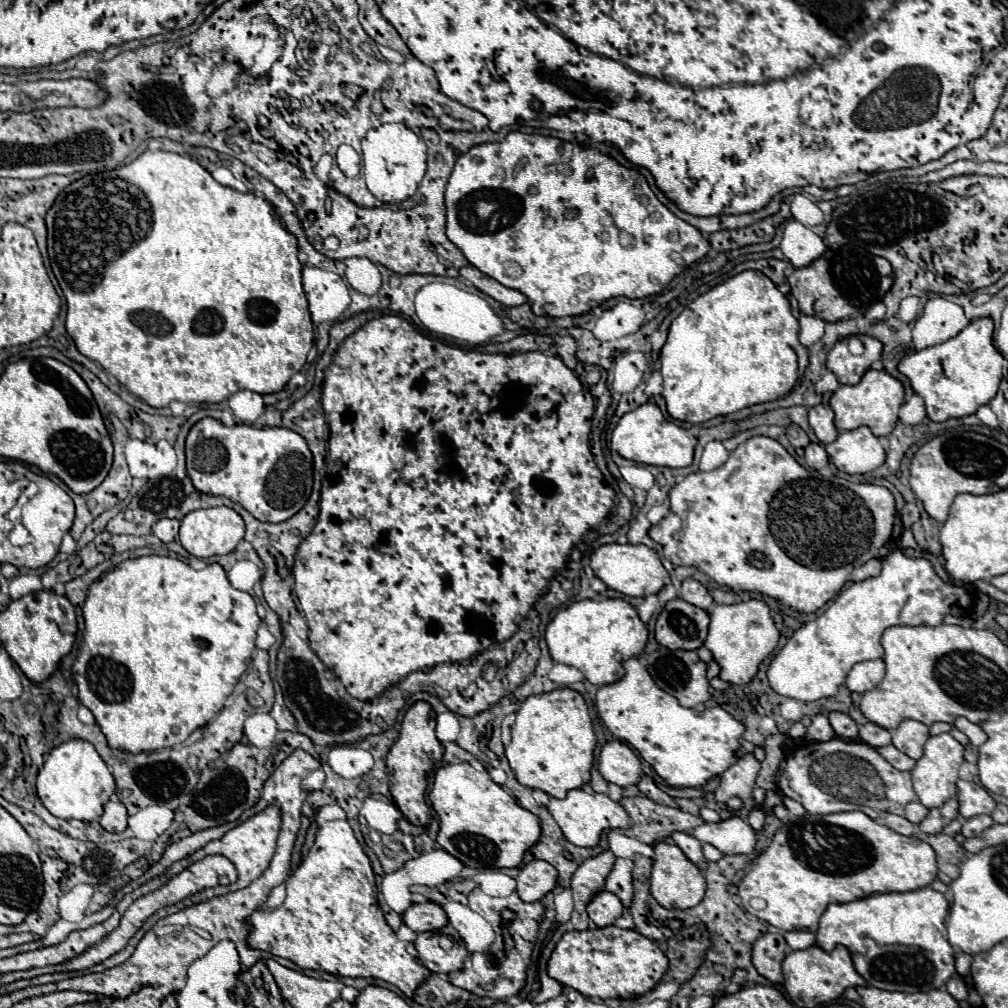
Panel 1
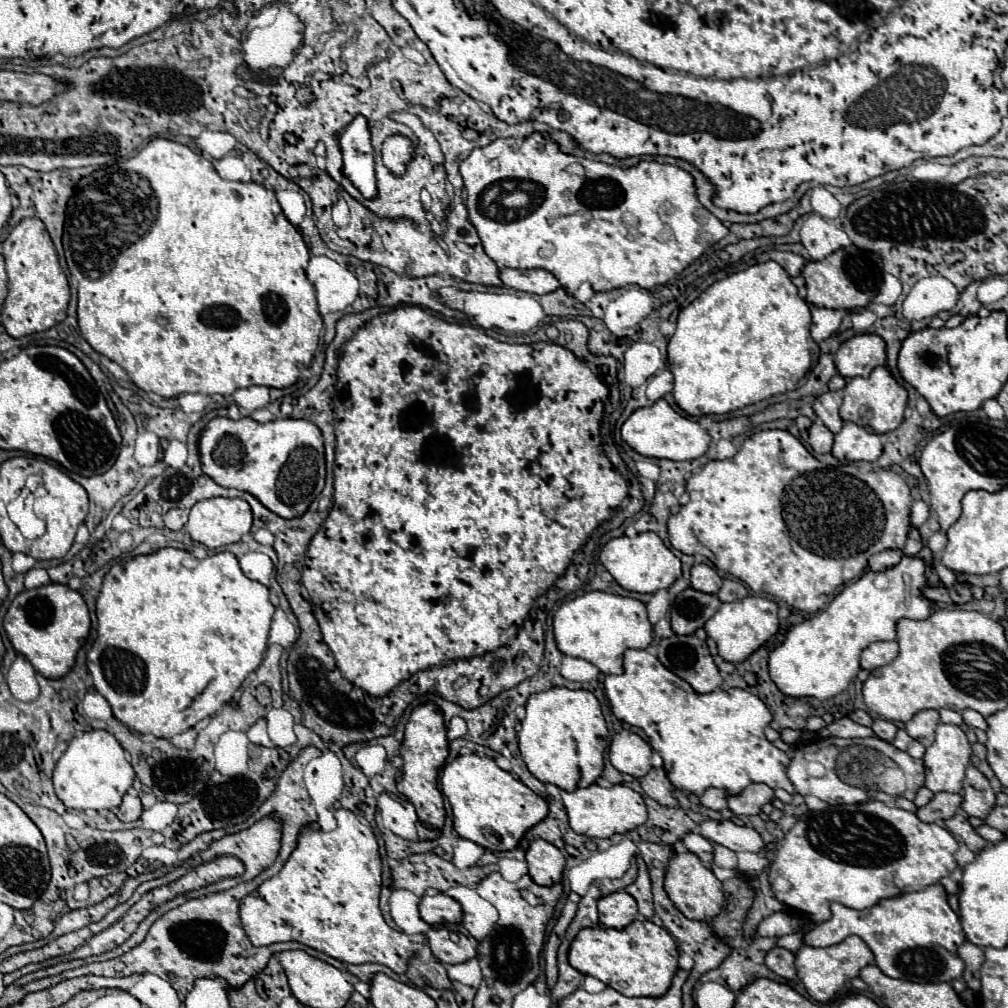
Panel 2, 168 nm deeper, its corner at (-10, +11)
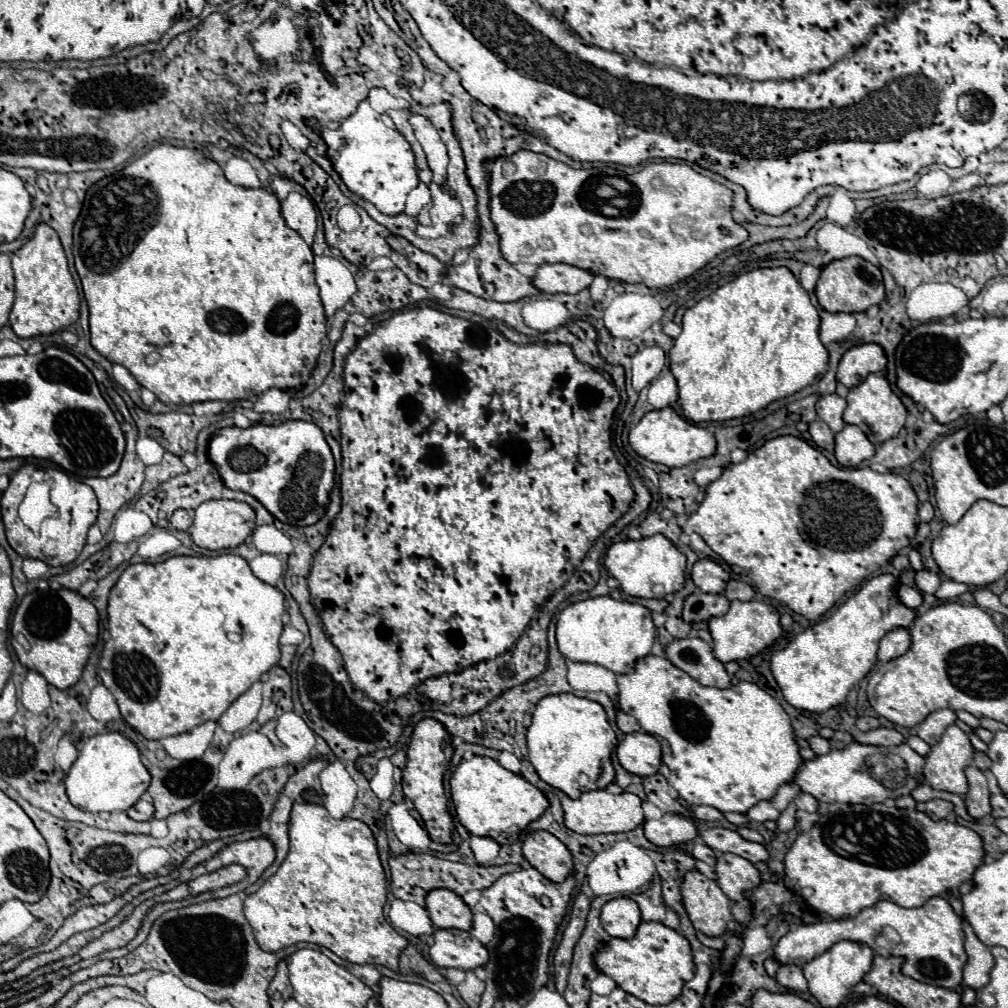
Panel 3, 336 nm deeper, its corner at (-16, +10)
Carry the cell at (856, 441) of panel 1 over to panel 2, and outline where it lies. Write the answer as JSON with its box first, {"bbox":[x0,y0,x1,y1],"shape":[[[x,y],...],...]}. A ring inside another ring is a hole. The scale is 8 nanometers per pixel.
{"bbox":[832,422,882,462],"shape":[[[844,422],[842,430],[834,436],[832,456],[838,460],[866,460],[872,462],[882,454],[882,440],[870,428],[854,422]]]}

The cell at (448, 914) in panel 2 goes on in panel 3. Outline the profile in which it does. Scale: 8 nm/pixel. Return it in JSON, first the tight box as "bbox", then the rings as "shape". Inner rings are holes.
{"bbox":[426,889,472,931],"shape":[[[432,889],[426,895],[426,909],[432,923],[440,929],[462,929],[470,931],[472,911],[460,899],[460,895],[448,889]]]}

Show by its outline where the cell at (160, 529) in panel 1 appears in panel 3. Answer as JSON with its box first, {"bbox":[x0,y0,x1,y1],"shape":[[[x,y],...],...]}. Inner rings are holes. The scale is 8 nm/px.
{"bbox":[170,509,192,531],"shape":[[[176,509],[170,517],[170,525],[174,529],[180,529],[180,531],[188,531],[190,525],[192,525],[192,511],[186,511],[186,509]]]}

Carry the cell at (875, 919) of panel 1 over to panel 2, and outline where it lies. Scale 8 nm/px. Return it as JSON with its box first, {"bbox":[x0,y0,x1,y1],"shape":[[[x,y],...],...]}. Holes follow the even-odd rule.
{"bbox":[802,884,966,982],"shape":[[[932,884],[898,898],[880,900],[876,906],[862,912],[842,904],[832,904],[832,918],[818,922],[802,940],[808,946],[834,946],[850,934],[860,936],[868,944],[874,952],[876,966],[890,978],[910,982],[952,982],[962,978],[964,962],[956,950],[966,936],[958,916],[948,906],[948,896],[940,884]]]}

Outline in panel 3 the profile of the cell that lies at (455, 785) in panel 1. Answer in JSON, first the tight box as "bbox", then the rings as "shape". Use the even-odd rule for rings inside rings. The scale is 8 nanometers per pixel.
{"bbox":[450,757,550,845],"shape":[[[472,757],[470,761],[462,761],[452,773],[450,795],[456,807],[458,821],[472,835],[490,837],[500,845],[516,843],[520,831],[524,831],[550,807],[540,789],[528,783],[522,775],[504,769],[490,757]]]}

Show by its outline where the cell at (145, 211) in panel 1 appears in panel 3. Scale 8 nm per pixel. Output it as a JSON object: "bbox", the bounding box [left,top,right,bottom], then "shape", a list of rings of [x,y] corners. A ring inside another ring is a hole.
{"bbox":[72,145,326,405],"shape":[[[158,145],[146,155],[142,155],[140,159],[126,165],[122,171],[112,173],[100,179],[98,183],[94,183],[86,193],[82,213],[74,225],[72,251],[74,251],[76,271],[82,281],[84,297],[90,309],[92,347],[108,361],[124,365],[136,377],[136,381],[142,387],[150,389],[162,403],[180,405],[180,403],[196,403],[196,401],[250,399],[252,395],[260,395],[272,387],[278,389],[298,387],[308,381],[308,377],[316,367],[318,355],[322,351],[322,341],[326,337],[326,317],[318,295],[318,285],[314,281],[312,249],[304,243],[304,239],[294,229],[286,225],[280,211],[280,201],[274,193],[270,193],[268,189],[248,189],[248,187],[232,185],[224,177],[222,169],[202,153],[196,153],[186,147]],[[236,273],[244,273],[244,277],[248,277],[248,307],[244,307],[244,301],[240,301],[240,297],[224,297],[224,277],[232,281]]]}

